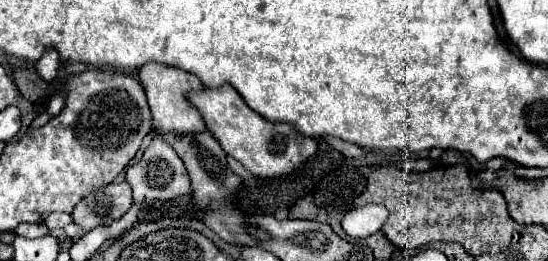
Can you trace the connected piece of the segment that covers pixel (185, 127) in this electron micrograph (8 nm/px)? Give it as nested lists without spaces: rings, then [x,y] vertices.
[[[147,62],[147,66],[143,66],[143,70],[137,72],[141,86],[147,94],[147,104],[151,106],[151,114],[153,114],[153,124],[157,128],[157,132],[175,132],[175,134],[197,134],[205,128],[205,122],[201,118],[201,114],[187,102],[185,94],[191,90],[199,90],[201,80],[195,74],[189,74],[185,70],[175,70],[173,66],[163,66],[163,64],[155,64],[155,62]]]

